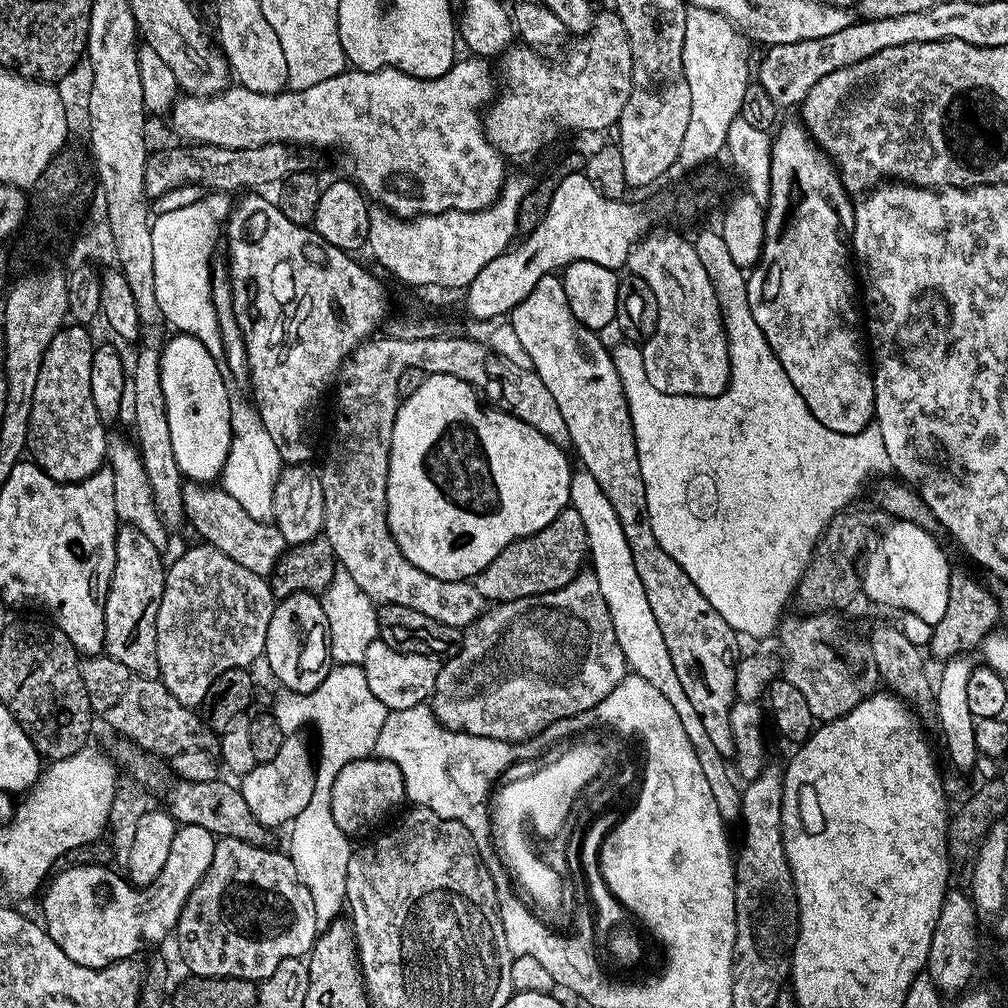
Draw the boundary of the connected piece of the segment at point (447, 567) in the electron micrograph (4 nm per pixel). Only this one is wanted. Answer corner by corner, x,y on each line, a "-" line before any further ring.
433,372
428,374
422,386
409,397
401,399
400,409
394,418
394,434
390,438
390,466
388,467
388,481
386,482
386,506
388,507
388,525
394,542
398,542
398,550
406,554
406,558
418,570
426,570
439,580
468,580
474,578
506,546
514,541
521,540
523,536
534,534
554,518
563,508
569,507
572,496
572,468
568,465
569,453
559,448
550,438
546,438
537,428
514,418
509,412
501,412
492,406
485,406
475,388
453,376

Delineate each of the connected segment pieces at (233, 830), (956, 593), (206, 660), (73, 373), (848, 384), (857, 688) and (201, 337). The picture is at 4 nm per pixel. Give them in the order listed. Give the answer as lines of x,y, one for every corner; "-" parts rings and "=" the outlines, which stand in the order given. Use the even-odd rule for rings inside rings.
223,778
214,780
182,780
173,779
168,788
167,811
176,819
177,825
206,826
217,838
229,836
238,838
247,844
256,844
260,848
269,847
273,842
273,833
254,814
250,814
250,806
246,798
242,798
239,787
235,783
227,784
=
953,567
948,574
948,601
946,614
937,624
931,625
932,652
940,662
954,659
961,654
970,654
979,649
983,640
997,627
1000,618
1000,604
996,596
975,576
964,568
=
196,542
176,561
167,565
164,573
164,593
158,606
156,619
156,653
160,667
159,680
170,690
174,698
187,708
195,709
206,698
210,682
231,668
247,668
254,658
264,655
266,630
270,630
270,618
274,614
277,597
272,595
272,585
265,577
238,566
234,558
226,558
222,550
203,542
=
72,322
52,339
42,358
42,370
38,370
38,386
34,386
30,406
27,451
47,476
63,484
93,476
105,467
108,454
106,421
94,406
94,394
90,394
94,340
88,337
88,331
87,327
=
793,118
783,124
784,121
775,129
774,135
771,137
770,190
764,213
762,254
755,268
751,269
746,276
750,314
754,314
754,322
758,322
758,330
762,330
762,334
766,334
766,342
774,350
778,362
782,362
782,370
786,370
790,382
794,382
794,390
798,390
798,394
802,394
810,414
814,414
814,418
818,418
818,422
822,422
822,426
826,426
838,434
858,434
873,423
876,414
876,382
873,369
870,367
870,356
866,351
866,340
862,335
862,312
858,307
858,280
854,275
853,265
850,263
850,245
854,230
854,204
853,201
848,201
851,200
849,193
845,192
844,184
840,181
840,174
836,171
832,161
825,156
824,151
812,139
812,135
805,130
804,121
=
830,612
799,615
781,619
778,629
780,648
784,651
782,679
806,698
813,721
837,720
877,691
881,679
874,654
867,639
851,636
840,625
839,615
=
219,190
209,191
201,200
180,204
169,212
152,220
152,241
154,242
154,294
158,297
158,310
162,310
165,321
176,327
177,333
193,336
210,350
217,362
224,360
222,330
218,326
218,314
212,301
212,251
216,248
216,224
223,225
230,212
230,200

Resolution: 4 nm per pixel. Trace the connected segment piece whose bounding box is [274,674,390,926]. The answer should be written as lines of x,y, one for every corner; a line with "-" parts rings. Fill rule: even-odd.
336,674
328,675
321,684
314,689
313,692
289,692
281,691
275,697
274,713
279,726
286,734
296,734
301,731
303,724
320,724
327,718
328,712
332,712
337,708
338,711
344,712
344,716
348,721
345,722
344,728
340,728
337,732
328,732
320,740
320,752
318,748
318,759
316,760
316,781
314,782
314,794
310,798
310,802
306,802
306,810
302,810
302,814
298,814
290,825
292,837
288,840
288,848
286,847
286,855
294,862
294,870
298,870
298,878
302,878
302,882
306,886
306,890
310,890
310,898
314,898
314,918
317,925
327,926
334,920
341,919
344,908
344,899
349,897
346,890
346,866
352,857
353,841
342,830
338,830
338,822
334,822
334,810
332,809
332,791
334,790
334,778
338,778
338,770
342,770
342,766
346,766
355,760
363,760
371,757
376,750
378,742
378,730
382,730
382,722
386,722
390,709
382,702
378,702
378,698
374,698
374,694
370,694
370,686
363,682
357,683
356,692
348,692
344,696
344,700
340,700
335,704
332,701
332,695
336,692
340,680

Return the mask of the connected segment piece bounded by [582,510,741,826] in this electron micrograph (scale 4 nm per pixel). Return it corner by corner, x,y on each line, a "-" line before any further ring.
588,510
582,511
582,522
586,525
587,559
590,561
590,570
598,578
602,598
606,598
614,634
618,638
618,646
622,646
625,665
635,675
646,678
646,682
650,682
650,686
654,686
654,690
659,690
665,696
666,702
674,706
678,718
682,718
682,730
686,730
698,754
698,762
702,762
702,774
706,774
706,782
710,782
714,802
718,802
718,814
722,814
725,825
732,826
732,823
735,825
740,818
741,789
729,765
728,768
724,765
727,764
726,757
718,754
718,750
714,750
714,742
710,742
705,728
702,727
702,720
695,713
690,698
686,698
686,690
682,690
682,682
674,671
674,662
670,662
670,650
666,650
666,638
662,638
658,618
654,618
654,610
650,610
642,578
638,578
638,570
634,570
634,554
630,554
630,542
626,542
622,522
618,522
618,518
611,514
591,516

